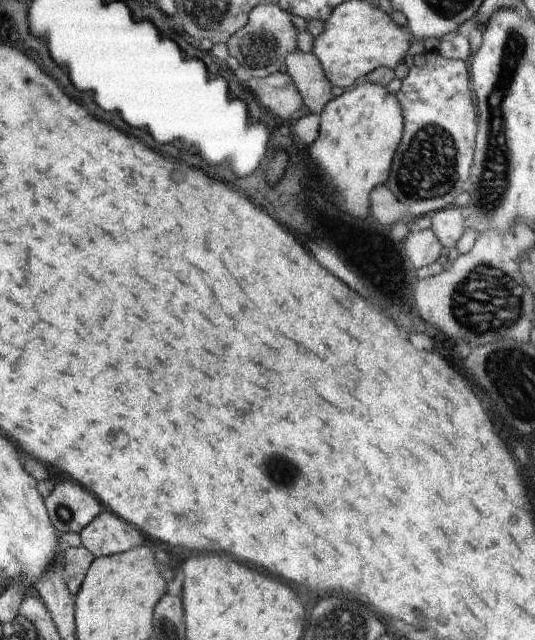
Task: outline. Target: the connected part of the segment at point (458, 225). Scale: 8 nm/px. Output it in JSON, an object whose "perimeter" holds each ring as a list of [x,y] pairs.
{"perimeter":[[[444,208],[433,212],[430,229],[436,234],[444,247],[457,247],[458,241],[465,234],[465,217],[458,209]]]}

